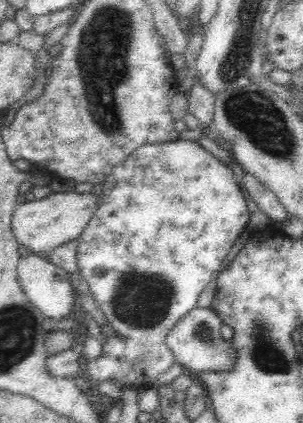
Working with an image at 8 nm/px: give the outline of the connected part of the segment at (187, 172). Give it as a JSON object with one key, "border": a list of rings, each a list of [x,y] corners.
{"border":[[[177,138],[176,140],[164,141],[159,144],[141,145],[140,148],[133,151],[131,155],[128,155],[112,169],[111,173],[105,178],[102,192],[99,195],[98,207],[93,218],[78,238],[78,251],[76,254],[78,276],[89,286],[89,290],[98,306],[97,308],[103,311],[105,318],[107,317],[108,324],[121,337],[107,339],[103,345],[104,353],[102,356],[95,359],[86,358],[83,376],[93,380],[95,387],[97,387],[100,381],[115,379],[122,383],[123,389],[127,386],[137,386],[137,389],[140,389],[148,387],[155,379],[158,379],[162,373],[176,363],[176,357],[173,355],[173,352],[165,345],[165,337],[168,336],[169,331],[171,331],[181,317],[197,306],[199,295],[201,295],[207,283],[219,273],[219,268],[223,265],[225,257],[229,255],[231,247],[238,241],[242,233],[246,231],[251,215],[246,205],[247,196],[239,183],[239,178],[233,174],[231,167],[213,156],[197,140],[191,141]]]}

